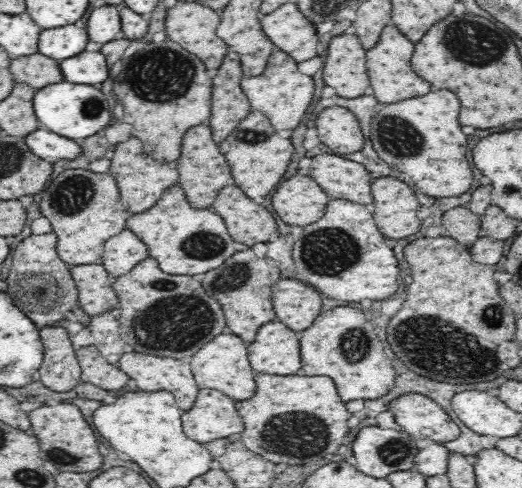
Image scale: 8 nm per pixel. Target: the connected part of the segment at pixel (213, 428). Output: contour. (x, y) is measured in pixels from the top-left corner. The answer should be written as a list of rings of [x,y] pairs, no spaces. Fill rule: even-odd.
[[[199,390],[195,406],[183,414],[183,430],[189,438],[205,444],[241,433],[244,428],[241,420],[229,396],[219,390]]]

